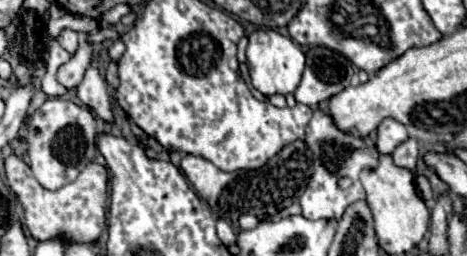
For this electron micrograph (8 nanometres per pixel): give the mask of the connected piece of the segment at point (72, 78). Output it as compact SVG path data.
M78 33L78 51L72 55L68 63L64 63L58 69L58 81L64 87L74 89L82 81L86 69L90 67L90 61L92 61L92 45L88 43L88 35Z

